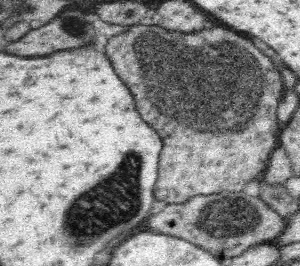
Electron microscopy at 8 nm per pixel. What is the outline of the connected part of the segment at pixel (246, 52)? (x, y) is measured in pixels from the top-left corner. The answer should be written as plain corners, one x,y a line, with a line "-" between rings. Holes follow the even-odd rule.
134,24
128,30
108,39
106,54
112,58
120,78
124,78
124,82
130,86
136,98
136,106
140,114
144,114
144,120
150,126
154,126
164,140
164,150
160,156
160,176
156,182
156,200
164,201
167,205
178,205
185,203
192,196
209,196
220,193
220,190
240,193
246,182
260,179
263,170
268,166
272,151
278,147
282,127
277,117
277,108
284,96
284,82
272,58
268,58
268,54
260,54
260,46
256,46
256,42
224,26
212,26
200,32
182,32
166,29
160,25
-
258,122
264,126
258,128
256,126
-
260,150
264,150
266,154
260,156
-
194,162
204,166
204,170
220,170
220,174
226,174
228,168
230,172
238,172
240,168
246,168
246,172
254,176
194,178

